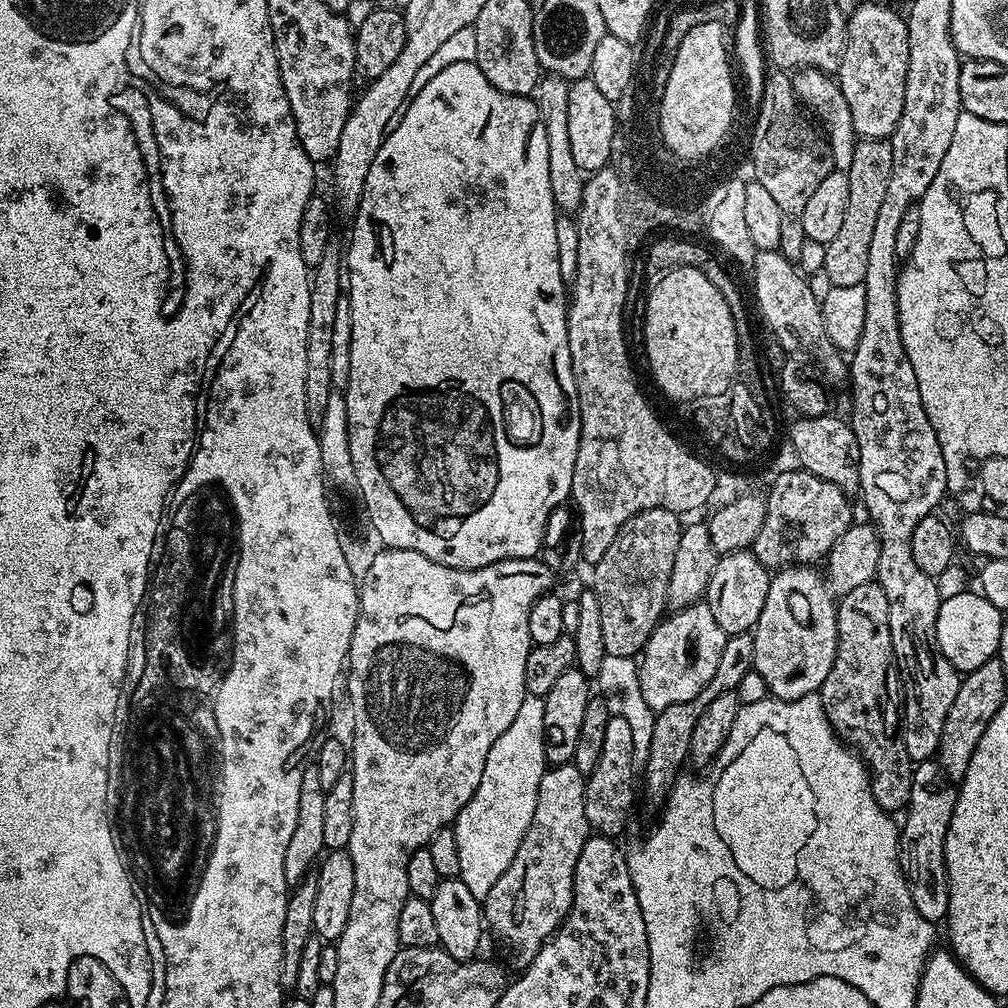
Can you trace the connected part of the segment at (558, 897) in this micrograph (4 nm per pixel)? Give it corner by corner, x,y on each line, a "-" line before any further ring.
571,762
557,764
545,771
538,786
538,802
534,806
534,818
521,835
520,845
514,854
514,862
510,862
502,878
494,882
494,890
490,890
490,894
482,902
485,913
494,911
496,907
508,911
508,920
512,924
500,920
493,926
492,932
508,947
508,952
512,955
512,964
517,970
523,970
532,963
541,946
556,935
556,929
564,923
568,913
572,911
572,886
576,883
578,854
582,854
582,846
590,835
590,825
584,805
585,783
585,773
579,772

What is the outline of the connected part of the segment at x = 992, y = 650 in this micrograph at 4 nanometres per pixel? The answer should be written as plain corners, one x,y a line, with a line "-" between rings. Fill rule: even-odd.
965,590
962,594
954,594
954,598
941,600
938,622
936,623
935,645
961,674
970,673
978,666
982,666
987,660
993,659
997,655
996,647
1000,644
1000,617
1002,617
1002,612
979,591
972,591

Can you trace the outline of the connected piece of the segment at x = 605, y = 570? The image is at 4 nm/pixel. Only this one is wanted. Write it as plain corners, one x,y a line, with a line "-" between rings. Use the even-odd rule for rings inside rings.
651,508
631,516
602,554
602,558
594,565
596,572
592,576
594,591
598,598
598,610
602,610
602,642
605,653
609,656
635,657
643,653
644,646
652,636
666,612
668,603
668,579
670,570
674,570
674,554
678,554
678,542
682,524
681,517
665,508

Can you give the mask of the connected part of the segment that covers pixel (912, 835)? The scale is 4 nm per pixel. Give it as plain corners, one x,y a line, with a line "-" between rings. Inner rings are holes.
935,759
919,761
912,769
912,789
906,805
908,817
905,818
904,824
902,820
902,831
899,833
899,854
904,876
908,880
910,897
918,913
935,926
939,925
948,914
948,871
944,865
944,847
946,830
950,826
950,818
956,809
957,791
957,785
946,778
946,774

